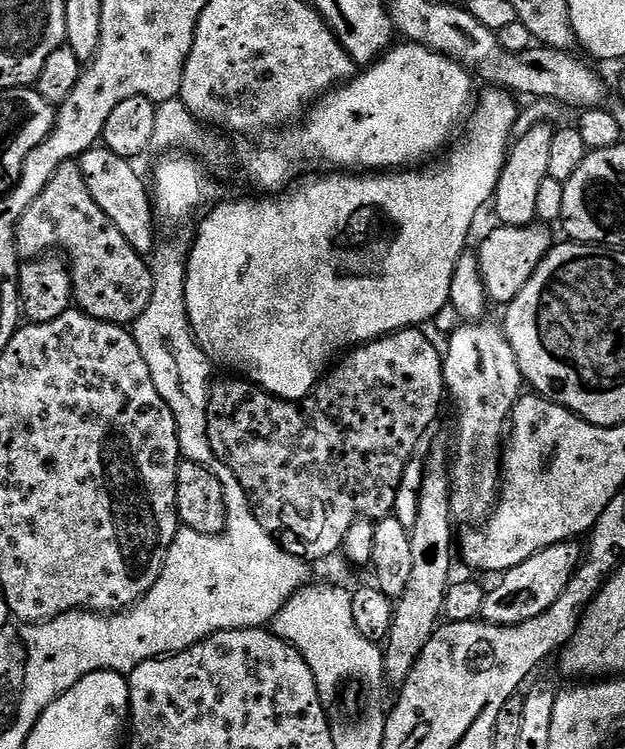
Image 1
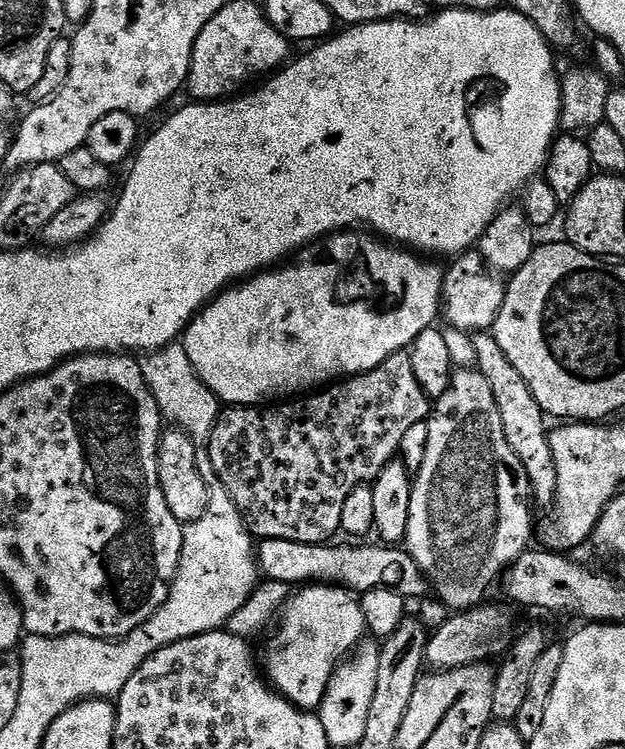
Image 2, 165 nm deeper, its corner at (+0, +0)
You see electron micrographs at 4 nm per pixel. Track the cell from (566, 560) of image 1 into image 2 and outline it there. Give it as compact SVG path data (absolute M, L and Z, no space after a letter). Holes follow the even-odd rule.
M486 602L467 612L449 615L446 626L435 629L428 637L426 660L433 669L443 670L465 667L467 664L488 662L491 656L499 657L512 646L512 616L493 602Z

